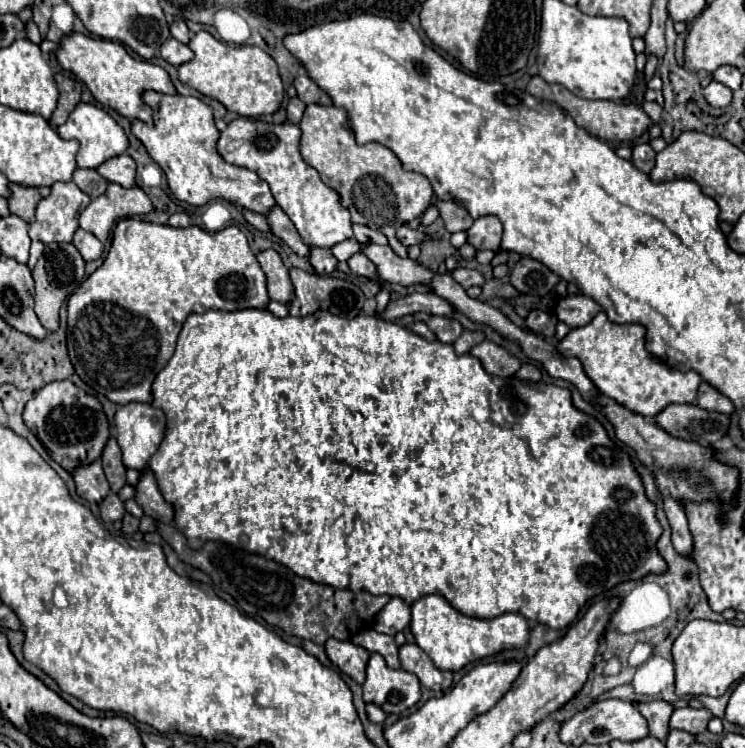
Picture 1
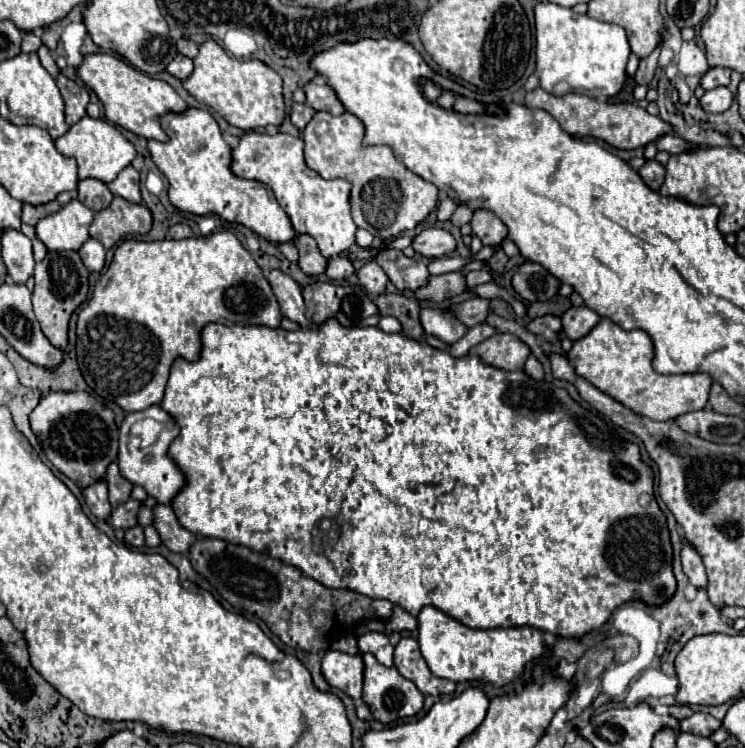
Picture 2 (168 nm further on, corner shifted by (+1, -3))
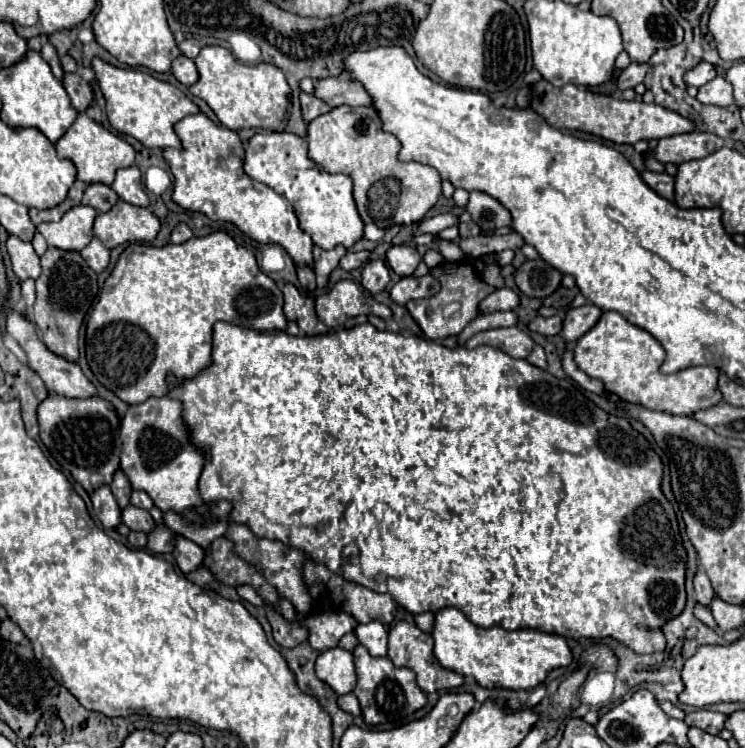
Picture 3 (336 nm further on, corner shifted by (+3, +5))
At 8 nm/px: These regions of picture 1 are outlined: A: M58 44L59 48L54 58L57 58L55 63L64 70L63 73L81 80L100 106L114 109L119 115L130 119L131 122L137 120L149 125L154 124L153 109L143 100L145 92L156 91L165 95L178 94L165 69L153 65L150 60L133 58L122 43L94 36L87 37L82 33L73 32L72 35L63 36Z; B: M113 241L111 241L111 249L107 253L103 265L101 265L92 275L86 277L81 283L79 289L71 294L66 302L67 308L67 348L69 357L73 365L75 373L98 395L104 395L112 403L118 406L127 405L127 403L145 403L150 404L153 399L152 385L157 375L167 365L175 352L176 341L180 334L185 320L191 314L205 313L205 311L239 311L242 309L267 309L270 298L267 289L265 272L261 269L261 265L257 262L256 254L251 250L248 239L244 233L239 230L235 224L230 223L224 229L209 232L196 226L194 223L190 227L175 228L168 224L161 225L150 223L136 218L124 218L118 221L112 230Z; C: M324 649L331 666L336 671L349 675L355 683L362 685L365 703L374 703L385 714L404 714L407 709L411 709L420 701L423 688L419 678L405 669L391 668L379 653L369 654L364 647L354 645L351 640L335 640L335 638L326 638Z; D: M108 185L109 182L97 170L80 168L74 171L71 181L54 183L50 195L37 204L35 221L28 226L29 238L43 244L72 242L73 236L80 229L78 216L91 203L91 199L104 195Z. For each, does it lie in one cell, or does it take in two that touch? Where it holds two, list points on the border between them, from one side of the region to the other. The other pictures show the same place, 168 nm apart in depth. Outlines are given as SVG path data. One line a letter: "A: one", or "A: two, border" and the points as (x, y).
A: one
B: one
C: two, border (370, 654), (365, 669), (362, 684)
D: two, border (72, 179), (81, 189), (90, 199)

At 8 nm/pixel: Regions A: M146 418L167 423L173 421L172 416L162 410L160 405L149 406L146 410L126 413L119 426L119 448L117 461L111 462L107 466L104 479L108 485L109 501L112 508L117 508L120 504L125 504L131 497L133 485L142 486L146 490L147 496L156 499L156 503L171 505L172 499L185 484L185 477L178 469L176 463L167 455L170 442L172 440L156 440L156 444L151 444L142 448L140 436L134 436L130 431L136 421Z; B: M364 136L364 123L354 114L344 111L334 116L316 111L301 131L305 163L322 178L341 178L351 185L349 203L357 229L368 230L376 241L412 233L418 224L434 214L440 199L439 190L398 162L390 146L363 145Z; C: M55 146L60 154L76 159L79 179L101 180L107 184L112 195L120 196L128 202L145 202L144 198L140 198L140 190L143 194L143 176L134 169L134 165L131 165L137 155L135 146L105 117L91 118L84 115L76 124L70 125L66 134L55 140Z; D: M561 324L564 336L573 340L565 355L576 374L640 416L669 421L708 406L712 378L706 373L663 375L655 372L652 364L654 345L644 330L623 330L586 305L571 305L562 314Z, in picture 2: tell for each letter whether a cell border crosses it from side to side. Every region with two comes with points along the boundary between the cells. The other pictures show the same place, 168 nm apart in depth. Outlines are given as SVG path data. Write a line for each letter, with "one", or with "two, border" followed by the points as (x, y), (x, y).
A: two, border (117, 461), (119, 471), (132, 485)
B: one
C: two, border (130, 165), (127, 165), (107, 184)
D: two, border (601, 317), (584, 335), (573, 341)

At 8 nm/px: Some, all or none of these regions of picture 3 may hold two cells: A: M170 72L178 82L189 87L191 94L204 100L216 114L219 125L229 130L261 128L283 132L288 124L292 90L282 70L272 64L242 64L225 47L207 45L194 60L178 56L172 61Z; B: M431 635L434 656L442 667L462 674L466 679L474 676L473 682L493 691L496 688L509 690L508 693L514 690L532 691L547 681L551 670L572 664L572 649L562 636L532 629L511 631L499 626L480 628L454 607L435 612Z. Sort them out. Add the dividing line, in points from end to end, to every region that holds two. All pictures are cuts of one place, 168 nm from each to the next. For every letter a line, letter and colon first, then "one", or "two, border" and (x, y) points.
A: two, border (194, 60), (198, 76), (195, 82), (188, 86)
B: one

